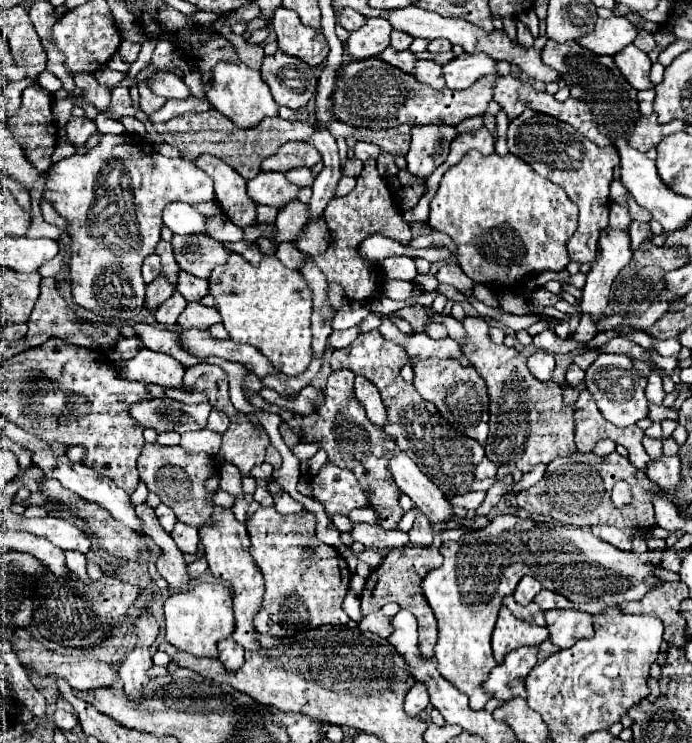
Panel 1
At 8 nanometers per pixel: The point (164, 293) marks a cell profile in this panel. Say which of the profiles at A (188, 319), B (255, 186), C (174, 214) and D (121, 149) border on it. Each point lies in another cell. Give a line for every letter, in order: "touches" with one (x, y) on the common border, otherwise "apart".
A: apart
B: apart
C: apart
D: touches (145, 294)

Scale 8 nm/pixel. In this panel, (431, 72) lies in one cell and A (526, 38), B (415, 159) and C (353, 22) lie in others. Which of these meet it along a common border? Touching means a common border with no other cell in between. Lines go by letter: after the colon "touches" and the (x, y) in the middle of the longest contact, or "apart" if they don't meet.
A: apart
B: apart
C: apart

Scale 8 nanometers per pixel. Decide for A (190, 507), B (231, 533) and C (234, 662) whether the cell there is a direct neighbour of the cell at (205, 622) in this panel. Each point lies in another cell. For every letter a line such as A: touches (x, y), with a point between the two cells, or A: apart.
A: apart
B: touches (233, 612)
C: touches (218, 643)

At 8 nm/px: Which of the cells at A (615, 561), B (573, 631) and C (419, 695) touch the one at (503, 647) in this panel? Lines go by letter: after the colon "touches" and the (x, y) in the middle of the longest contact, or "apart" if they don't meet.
A: touches (491, 637)
B: touches (548, 631)
C: apart

